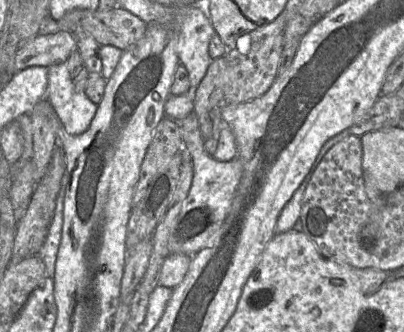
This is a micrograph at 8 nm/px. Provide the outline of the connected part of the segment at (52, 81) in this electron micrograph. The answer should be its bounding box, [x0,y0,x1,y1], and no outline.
[46,62,97,136]

